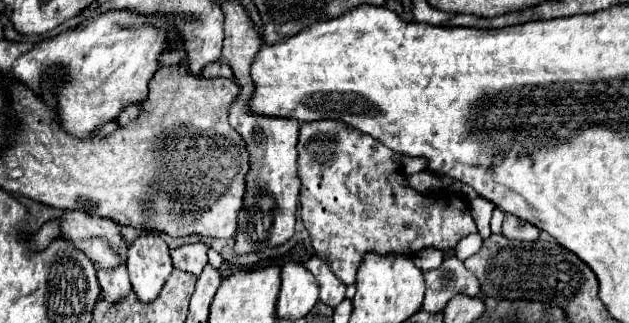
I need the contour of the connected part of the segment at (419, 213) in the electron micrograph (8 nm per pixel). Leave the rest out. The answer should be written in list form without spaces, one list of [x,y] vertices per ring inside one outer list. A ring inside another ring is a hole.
[[[340,121],[300,123],[298,177],[302,181],[300,215],[310,233],[314,255],[320,255],[344,285],[354,283],[356,269],[366,253],[400,253],[412,257],[424,247],[450,251],[462,237],[476,233],[476,223],[462,199],[436,201],[410,189],[398,163],[392,159],[392,149]]]

